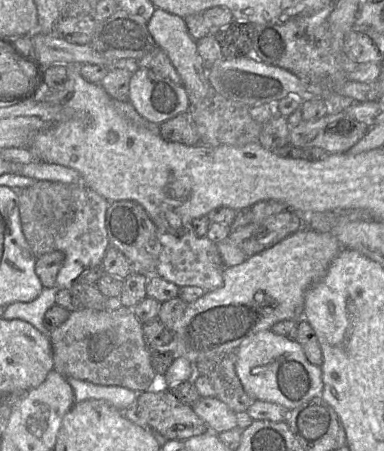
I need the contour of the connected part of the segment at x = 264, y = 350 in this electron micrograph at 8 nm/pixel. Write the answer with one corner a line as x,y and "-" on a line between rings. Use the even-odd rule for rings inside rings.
271,330
259,331
242,341
236,349
235,370
243,389
254,400
277,403
289,410
321,397
323,391
320,366
307,360
295,339
287,339

